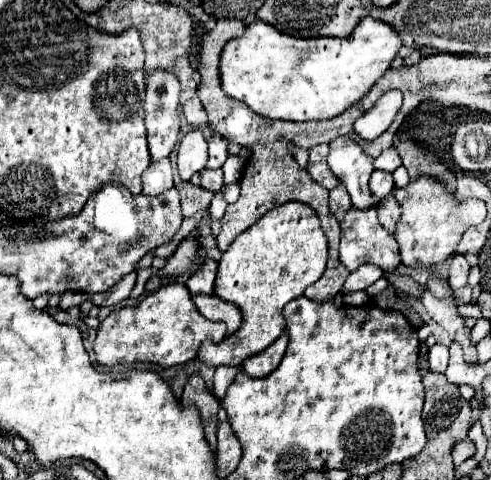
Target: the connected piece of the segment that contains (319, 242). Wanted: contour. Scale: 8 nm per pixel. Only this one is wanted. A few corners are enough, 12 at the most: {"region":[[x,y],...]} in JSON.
{"region":[[291,202],[239,234],[215,294],[243,326],[203,344],[237,366],[285,330],[283,306],[321,278],[327,238]]}

